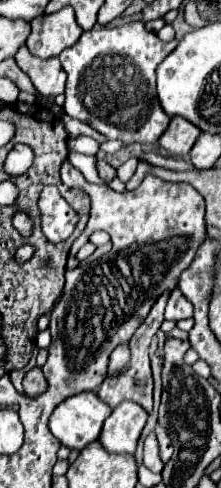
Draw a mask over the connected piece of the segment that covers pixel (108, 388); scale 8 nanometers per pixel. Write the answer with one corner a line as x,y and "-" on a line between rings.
164,294
164,296
158,298
158,302
152,306
148,318
140,324
140,328
138,328
136,334
132,336
132,340
130,340
132,360
130,360
128,368
122,370
122,372
118,372
118,374
114,374
114,376
108,376
108,378
102,382
100,390
96,392
96,394
100,396
100,400
104,400
106,404
110,404
112,408
114,408
116,404
120,404
122,400
132,400
132,402
140,404
146,412
152,412
152,372
150,372
148,346
150,346
152,336
158,332
160,324
164,322
164,306
166,306
166,300
168,300
168,294

